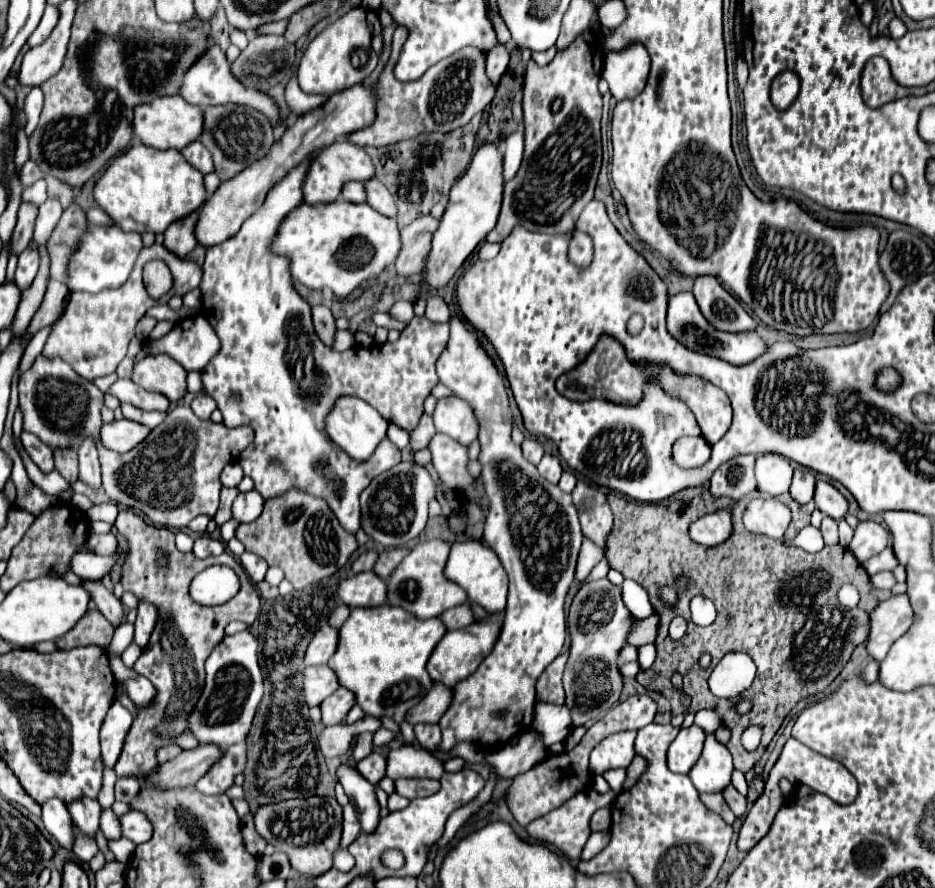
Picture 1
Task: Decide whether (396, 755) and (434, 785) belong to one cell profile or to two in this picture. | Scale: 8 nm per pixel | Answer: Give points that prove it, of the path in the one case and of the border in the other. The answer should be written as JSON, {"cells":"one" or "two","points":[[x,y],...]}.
{"cells":"two","points":[[395,791],[395,781],[399,780],[400,778],[431,778],[434,780],[441,781]]}

